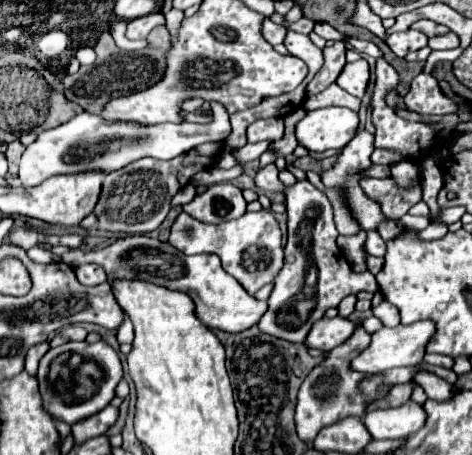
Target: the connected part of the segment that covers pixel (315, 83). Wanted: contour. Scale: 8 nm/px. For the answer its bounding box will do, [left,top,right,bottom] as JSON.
[307,41,346,95]

